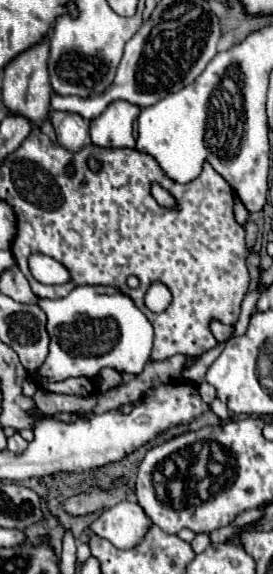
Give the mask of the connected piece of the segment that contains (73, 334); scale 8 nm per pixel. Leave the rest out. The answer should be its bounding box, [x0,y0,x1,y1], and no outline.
[38,286,152,380]

